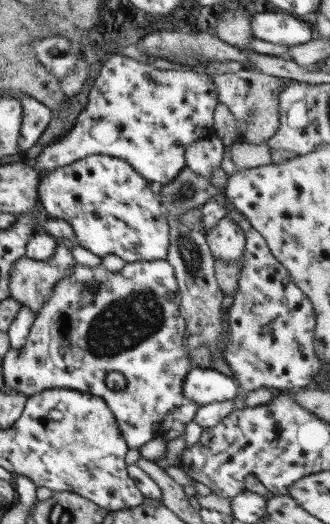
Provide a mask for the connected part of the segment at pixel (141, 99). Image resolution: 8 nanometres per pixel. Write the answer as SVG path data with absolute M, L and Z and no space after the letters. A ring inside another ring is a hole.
M112 54L100 69L94 85L88 93L86 107L76 123L65 135L44 145L36 157L40 166L40 178L52 170L74 163L83 157L104 154L128 161L144 180L166 185L176 179L186 168L184 151L198 137L213 135L214 112L218 104L218 90L211 76L195 70L162 70L146 61L137 61L120 54Z

